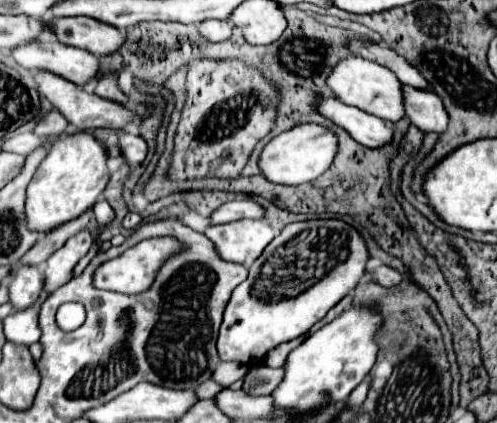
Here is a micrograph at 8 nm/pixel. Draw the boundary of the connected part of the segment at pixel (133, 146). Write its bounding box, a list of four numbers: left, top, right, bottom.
[121,135,147,163]

